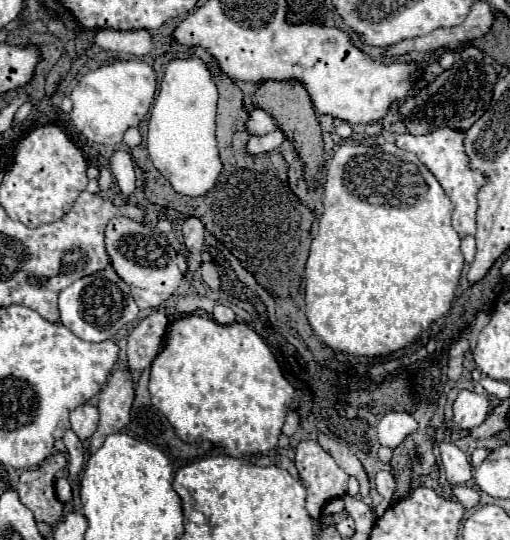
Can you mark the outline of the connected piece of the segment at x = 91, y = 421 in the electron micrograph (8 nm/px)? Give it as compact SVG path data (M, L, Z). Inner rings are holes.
M93 404L77 406L77 408L71 412L71 430L79 436L81 442L85 442L85 440L89 440L91 434L95 432L97 420L99 420L99 414L97 414L97 408L95 408Z

